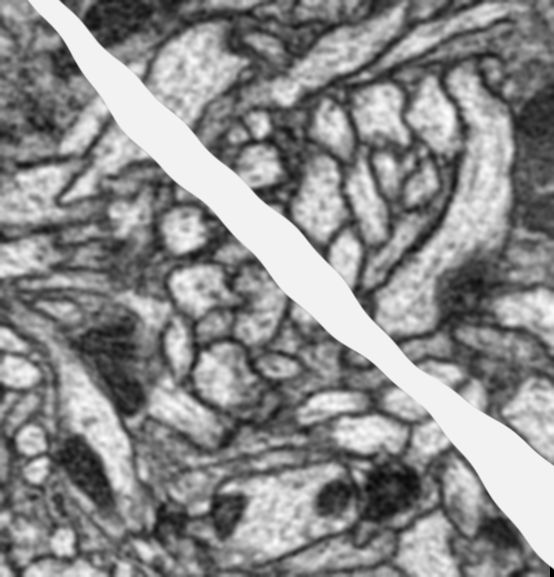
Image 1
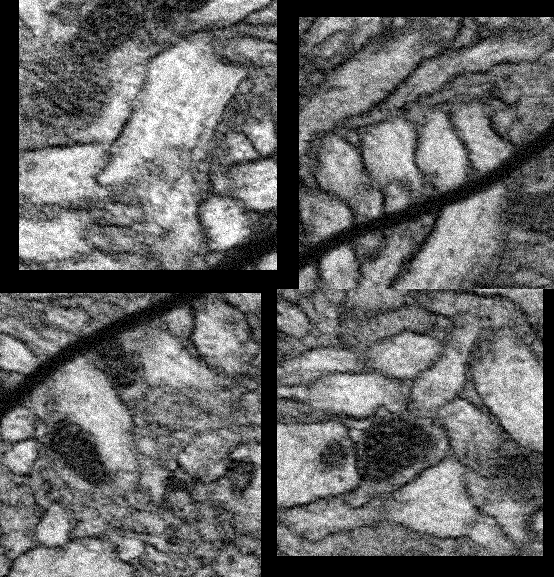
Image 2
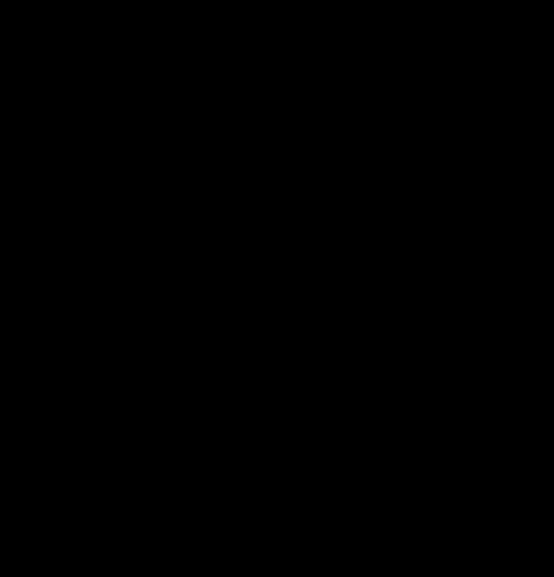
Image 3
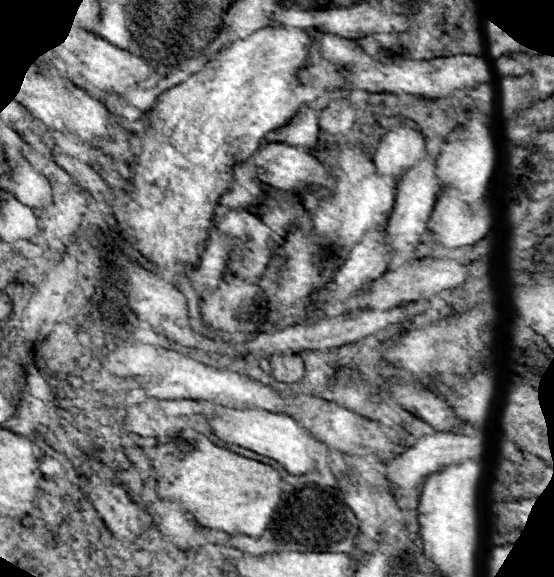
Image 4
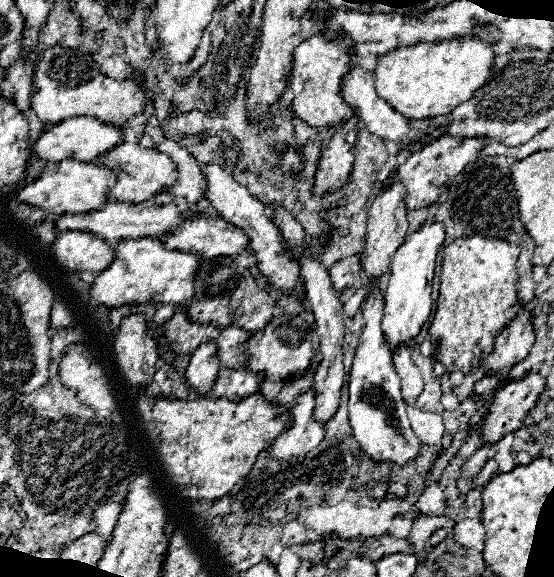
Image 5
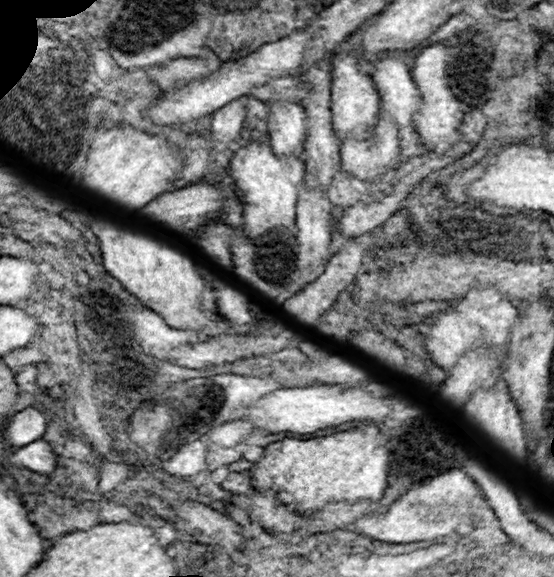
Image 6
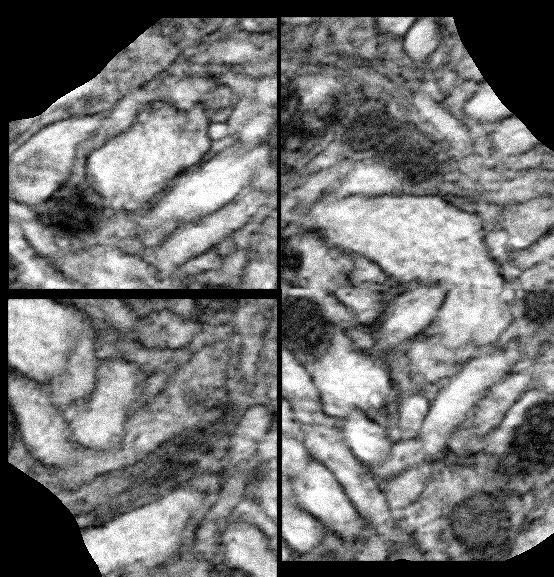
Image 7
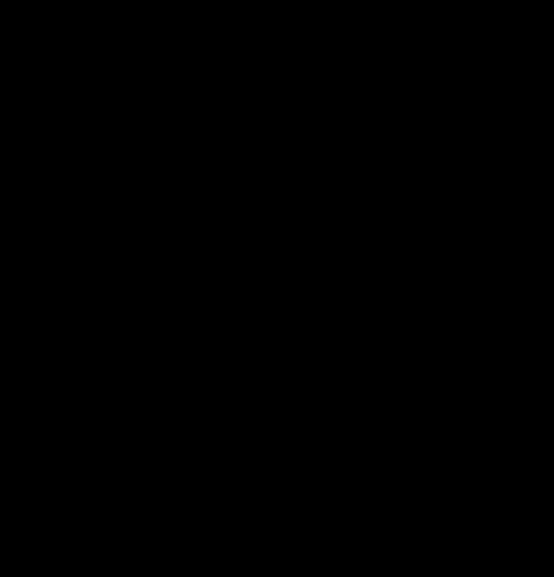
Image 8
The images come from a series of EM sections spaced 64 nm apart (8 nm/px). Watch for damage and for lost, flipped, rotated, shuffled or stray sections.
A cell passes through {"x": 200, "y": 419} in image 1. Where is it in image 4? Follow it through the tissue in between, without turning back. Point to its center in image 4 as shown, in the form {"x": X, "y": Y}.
{"x": 152, "y": 298}

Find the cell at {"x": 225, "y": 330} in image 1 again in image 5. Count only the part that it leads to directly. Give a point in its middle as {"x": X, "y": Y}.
{"x": 233, "y": 342}

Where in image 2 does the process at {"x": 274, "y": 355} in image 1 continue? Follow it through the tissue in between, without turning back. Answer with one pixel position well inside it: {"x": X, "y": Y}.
{"x": 287, "y": 316}

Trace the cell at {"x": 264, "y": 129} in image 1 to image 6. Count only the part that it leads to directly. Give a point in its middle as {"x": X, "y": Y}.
{"x": 227, "y": 125}

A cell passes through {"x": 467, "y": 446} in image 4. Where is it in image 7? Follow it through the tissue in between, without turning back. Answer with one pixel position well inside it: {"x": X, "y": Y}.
{"x": 78, "y": 381}

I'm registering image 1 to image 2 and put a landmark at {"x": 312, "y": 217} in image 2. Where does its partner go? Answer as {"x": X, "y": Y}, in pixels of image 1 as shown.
{"x": 298, "y": 164}

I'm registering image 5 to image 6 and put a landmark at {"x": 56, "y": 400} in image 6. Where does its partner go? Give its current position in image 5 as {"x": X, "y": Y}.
{"x": 338, "y": 548}

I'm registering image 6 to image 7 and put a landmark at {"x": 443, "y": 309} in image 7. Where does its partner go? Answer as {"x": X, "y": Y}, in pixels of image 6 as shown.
{"x": 141, "y": 201}

